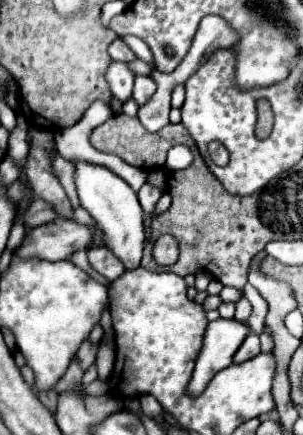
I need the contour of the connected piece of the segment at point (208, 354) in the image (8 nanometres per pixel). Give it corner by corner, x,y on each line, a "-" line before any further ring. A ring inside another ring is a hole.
218,318
216,322
208,324
202,350
198,354
192,378
186,386
188,396
200,396
212,376
232,364
232,356
242,344
242,340
248,336
248,332
250,328
236,320

